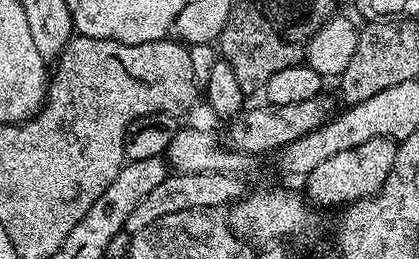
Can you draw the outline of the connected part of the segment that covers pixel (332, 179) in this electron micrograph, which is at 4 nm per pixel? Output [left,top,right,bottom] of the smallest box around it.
[306,138,398,209]

